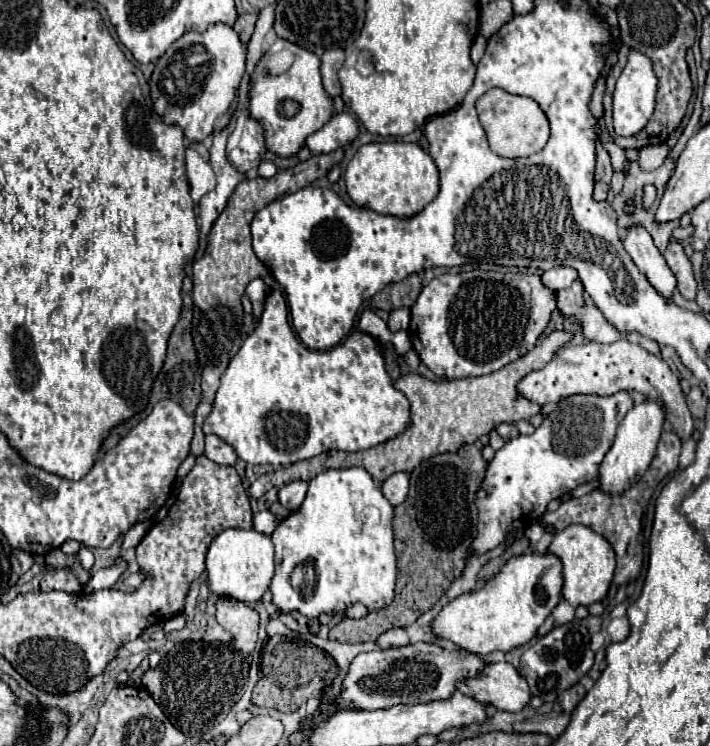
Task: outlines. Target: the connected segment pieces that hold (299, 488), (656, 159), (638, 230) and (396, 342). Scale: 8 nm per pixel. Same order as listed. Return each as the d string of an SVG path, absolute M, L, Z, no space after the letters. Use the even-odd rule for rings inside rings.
M295 480L283 488L279 488L279 502L287 508L287 510L297 510L303 500L305 500L305 492L307 492L307 482L303 480Z
M657 144L657 146L645 146L639 150L639 164L663 164L669 154L667 144Z
M631 226L627 228L627 234L623 238L623 246L627 254L633 258L635 266L647 276L651 286L665 298L671 298L677 280L673 272L669 270L665 258L661 252L655 248L653 238L643 226Z
M395 332L393 334L393 346L395 346L395 350L397 350L397 354L405 354L405 352L409 352L411 350L411 340L409 340L409 336L407 336L407 332Z

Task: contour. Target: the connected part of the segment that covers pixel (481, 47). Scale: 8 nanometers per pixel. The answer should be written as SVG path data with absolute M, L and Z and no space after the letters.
M479 34L479 36L475 38L473 46L471 46L471 60L473 60L475 64L481 60L483 52L485 52L485 46L487 46L487 40L485 40L485 38L481 38L481 34Z

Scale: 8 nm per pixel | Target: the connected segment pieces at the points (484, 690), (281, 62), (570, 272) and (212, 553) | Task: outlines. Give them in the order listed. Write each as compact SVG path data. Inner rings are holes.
M509 662L487 664L479 678L465 680L473 690L475 700L505 712L521 712L529 700L529 686L525 678Z
M277 38L251 72L249 116L257 118L265 130L265 146L275 156L297 156L305 138L317 132L335 114L333 98L325 94L319 74L321 60L289 40Z
M557 266L557 268L551 268L551 270L547 270L543 276L543 284L547 286L547 288L551 288L551 290L561 290L561 288L569 288L577 278L579 278L579 274L577 274L577 270L573 270L573 268L567 268L567 266Z
M225 530L221 532L207 552L207 584L213 594L235 598L245 604L259 602L267 592L275 572L273 542L257 530Z

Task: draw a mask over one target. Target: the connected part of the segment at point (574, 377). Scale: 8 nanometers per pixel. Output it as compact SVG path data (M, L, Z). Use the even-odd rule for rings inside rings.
M617 340L613 344L599 344L599 342L585 342L579 346L563 346L557 350L553 360L549 360L541 370L527 374L517 384L517 394L523 398L537 402L543 412L547 412L559 400L565 400L575 394L597 394L597 396L611 396L621 390L637 390L645 394L649 400L659 402L665 406L665 416L671 422L675 434L681 442L689 440L693 434L693 418L687 408L685 396L679 386L679 378L671 372L667 362L659 360L657 356L649 354L641 346L629 340Z

